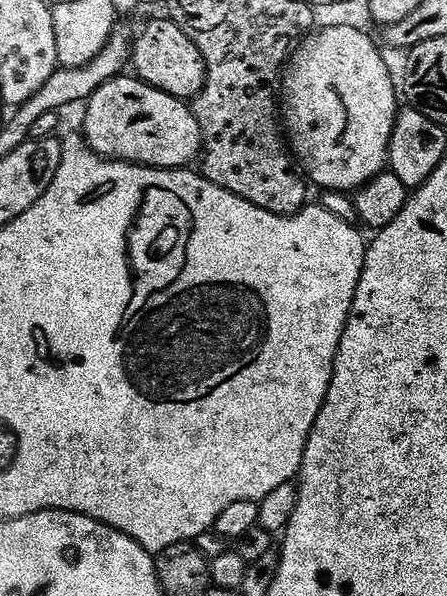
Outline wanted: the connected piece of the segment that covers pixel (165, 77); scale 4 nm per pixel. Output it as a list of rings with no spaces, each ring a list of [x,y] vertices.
[[[150,21],[132,41],[132,69],[138,80],[190,103],[206,82],[206,64],[192,39],[174,21]]]

